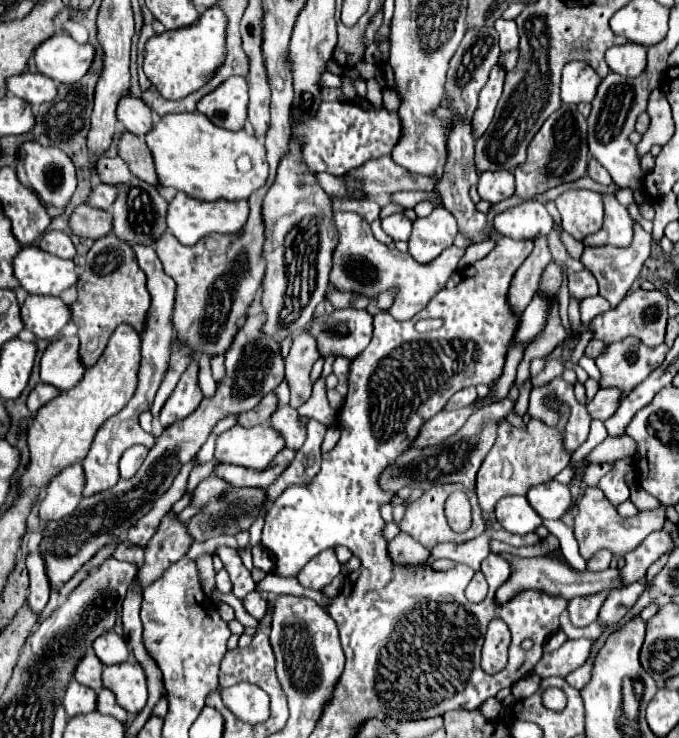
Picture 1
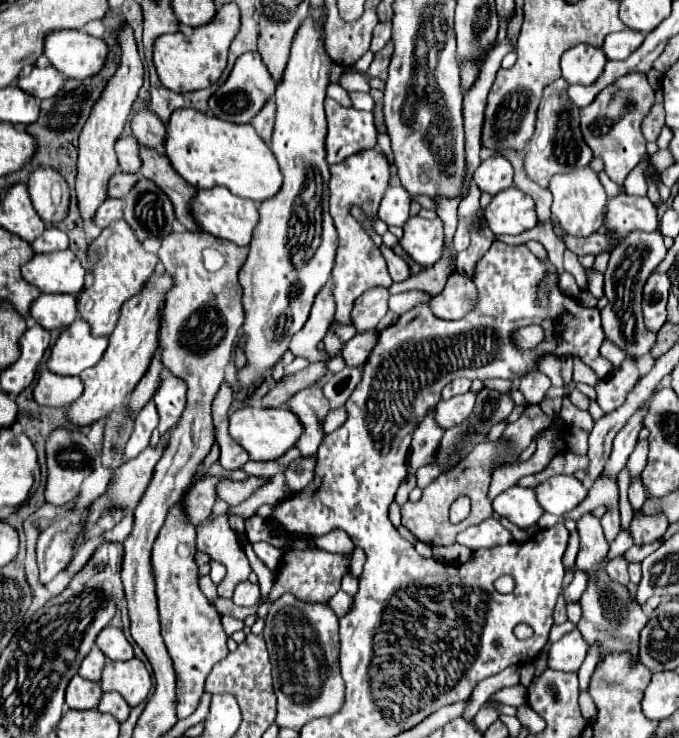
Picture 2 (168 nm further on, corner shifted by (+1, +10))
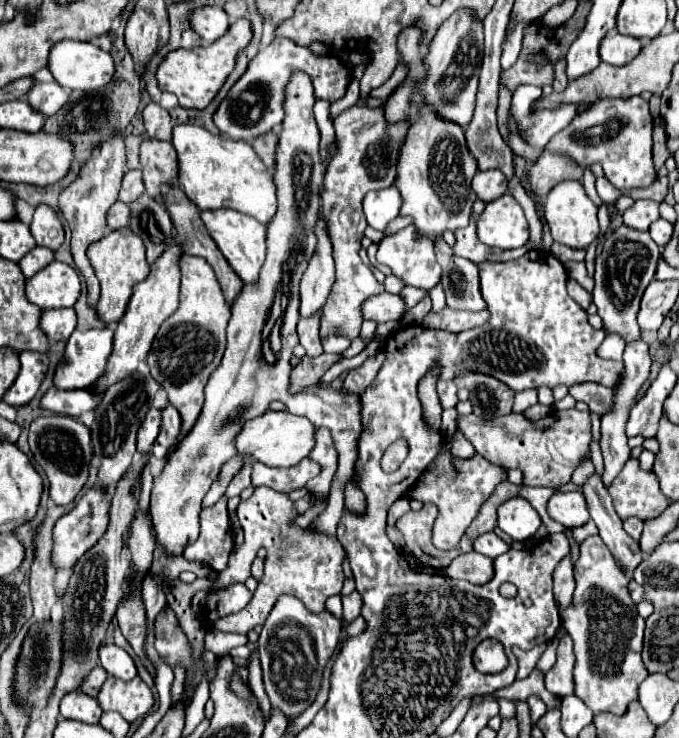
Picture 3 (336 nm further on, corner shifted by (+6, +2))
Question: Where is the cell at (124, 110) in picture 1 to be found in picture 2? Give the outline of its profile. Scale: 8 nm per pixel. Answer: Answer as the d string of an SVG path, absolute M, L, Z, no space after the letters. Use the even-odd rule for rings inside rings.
M140 110L132 122L132 132L138 138L138 142L144 148L154 148L160 150L164 146L164 138L166 138L166 126L164 122L150 110Z

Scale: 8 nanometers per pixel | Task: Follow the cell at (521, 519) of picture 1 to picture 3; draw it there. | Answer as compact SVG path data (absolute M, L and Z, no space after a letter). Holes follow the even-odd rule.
M517 496L511 498L507 502L503 502L497 508L497 526L509 534L513 540L527 540L531 538L537 528L541 526L541 516L537 514L537 510L529 504L529 500Z

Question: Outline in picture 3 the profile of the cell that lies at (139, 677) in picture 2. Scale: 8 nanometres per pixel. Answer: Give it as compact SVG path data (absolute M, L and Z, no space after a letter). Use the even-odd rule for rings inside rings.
M109 676L97 700L103 710L115 710L127 722L143 718L155 702L153 692L139 676L135 676L133 680L121 680L121 678Z

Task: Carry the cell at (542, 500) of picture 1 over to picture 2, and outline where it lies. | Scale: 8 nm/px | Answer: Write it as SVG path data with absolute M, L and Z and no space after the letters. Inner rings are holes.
M552 476L536 488L536 496L540 506L556 516L564 516L574 510L584 498L588 490L574 476Z

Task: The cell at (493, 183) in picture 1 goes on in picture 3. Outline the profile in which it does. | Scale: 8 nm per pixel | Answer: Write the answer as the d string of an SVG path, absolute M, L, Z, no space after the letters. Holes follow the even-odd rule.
M501 170L477 172L473 178L473 190L479 200L493 202L495 198L499 198L507 192L507 178Z

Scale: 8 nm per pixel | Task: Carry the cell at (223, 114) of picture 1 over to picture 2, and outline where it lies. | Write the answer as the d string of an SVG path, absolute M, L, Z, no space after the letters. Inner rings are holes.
M260 52L242 54L236 60L236 66L234 66L232 74L228 76L228 80L210 98L210 102L208 102L210 114L214 114L216 118L222 118L226 122L248 124L248 122L252 122L254 114L258 114L258 110L262 110L264 102L274 96L274 90L276 90L276 82L272 78L272 74L268 72L266 64L262 62Z

